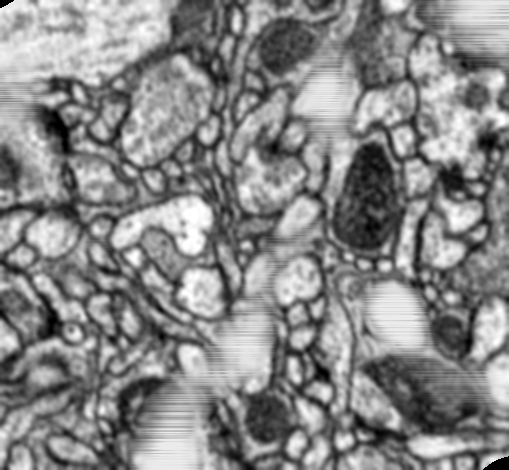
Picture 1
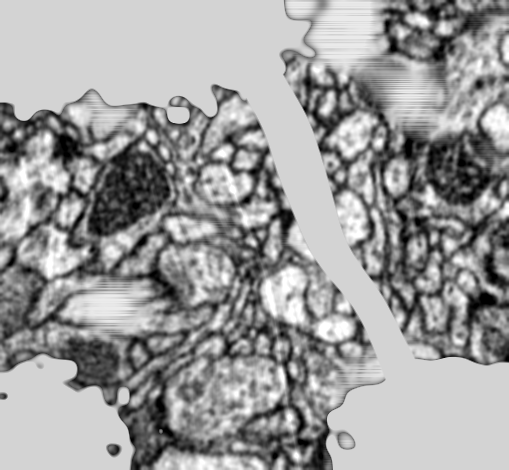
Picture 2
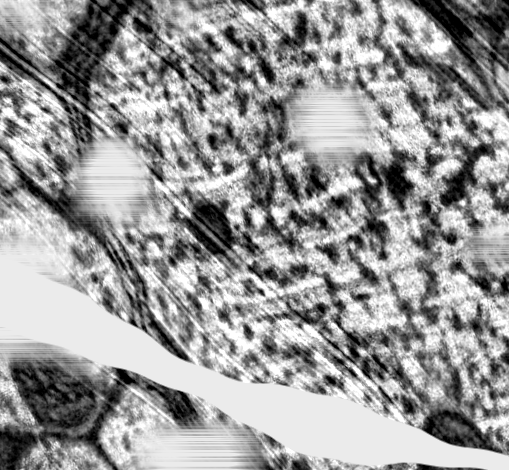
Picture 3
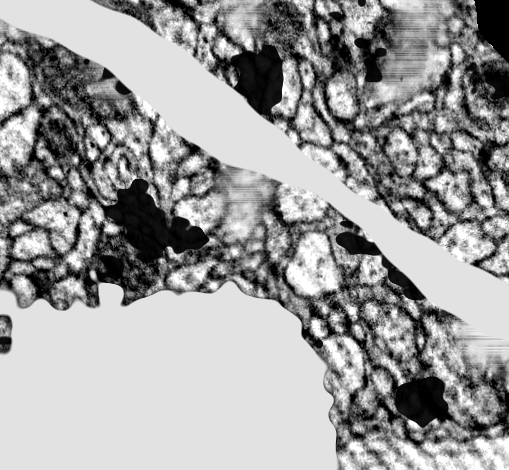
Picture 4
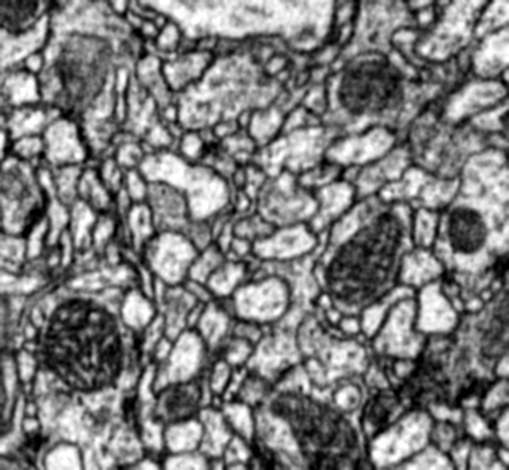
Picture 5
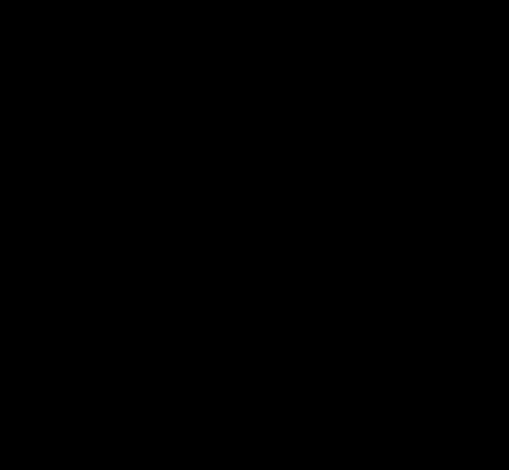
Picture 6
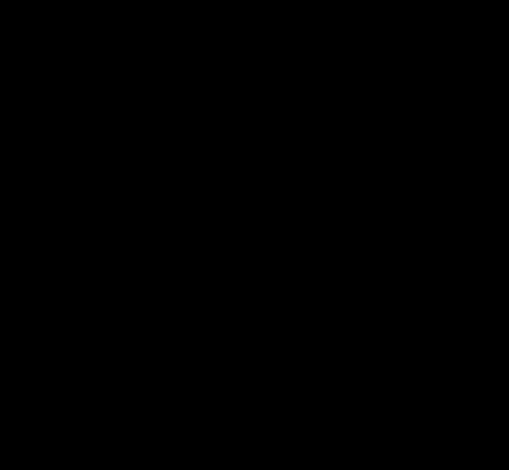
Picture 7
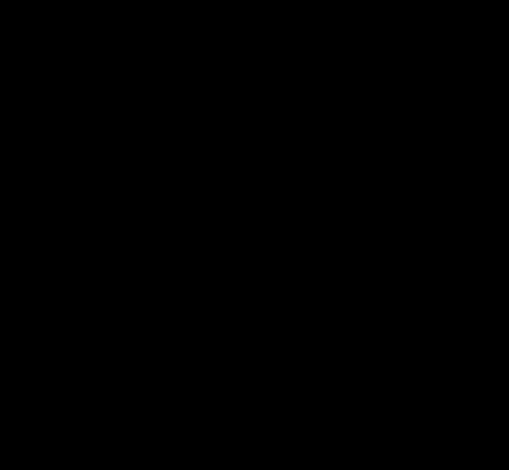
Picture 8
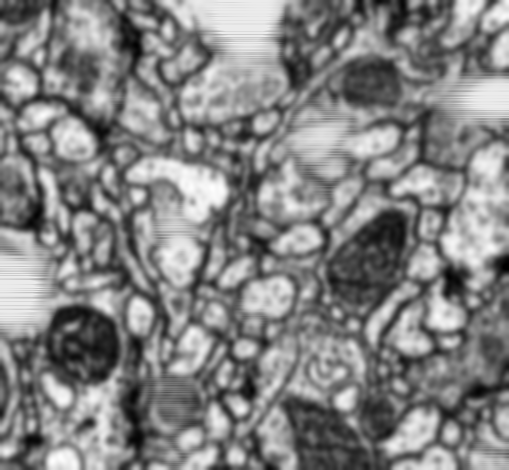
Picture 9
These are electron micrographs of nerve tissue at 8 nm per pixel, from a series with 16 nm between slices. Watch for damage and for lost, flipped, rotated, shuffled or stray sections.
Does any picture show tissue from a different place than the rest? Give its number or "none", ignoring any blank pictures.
3

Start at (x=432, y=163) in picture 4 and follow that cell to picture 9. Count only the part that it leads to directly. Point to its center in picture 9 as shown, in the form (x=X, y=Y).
(x=83, y=224)

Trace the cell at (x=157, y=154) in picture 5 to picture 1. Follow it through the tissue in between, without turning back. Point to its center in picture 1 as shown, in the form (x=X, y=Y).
(x=189, y=220)

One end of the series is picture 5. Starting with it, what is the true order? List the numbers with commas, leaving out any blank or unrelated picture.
5, 9, 1, 2, 4

